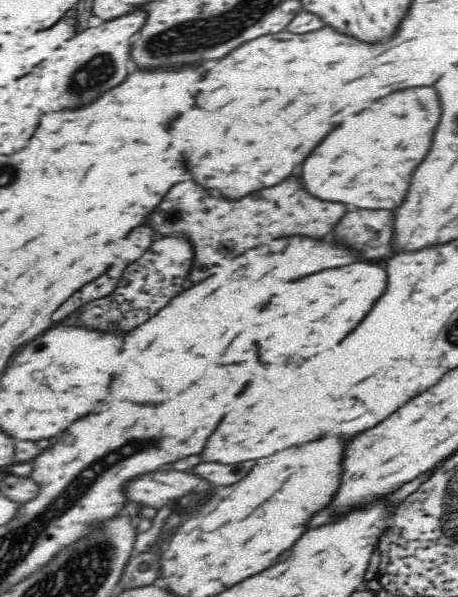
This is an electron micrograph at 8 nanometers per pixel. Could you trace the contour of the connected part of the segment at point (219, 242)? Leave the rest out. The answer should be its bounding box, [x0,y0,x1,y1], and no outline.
[151,174,347,282]

